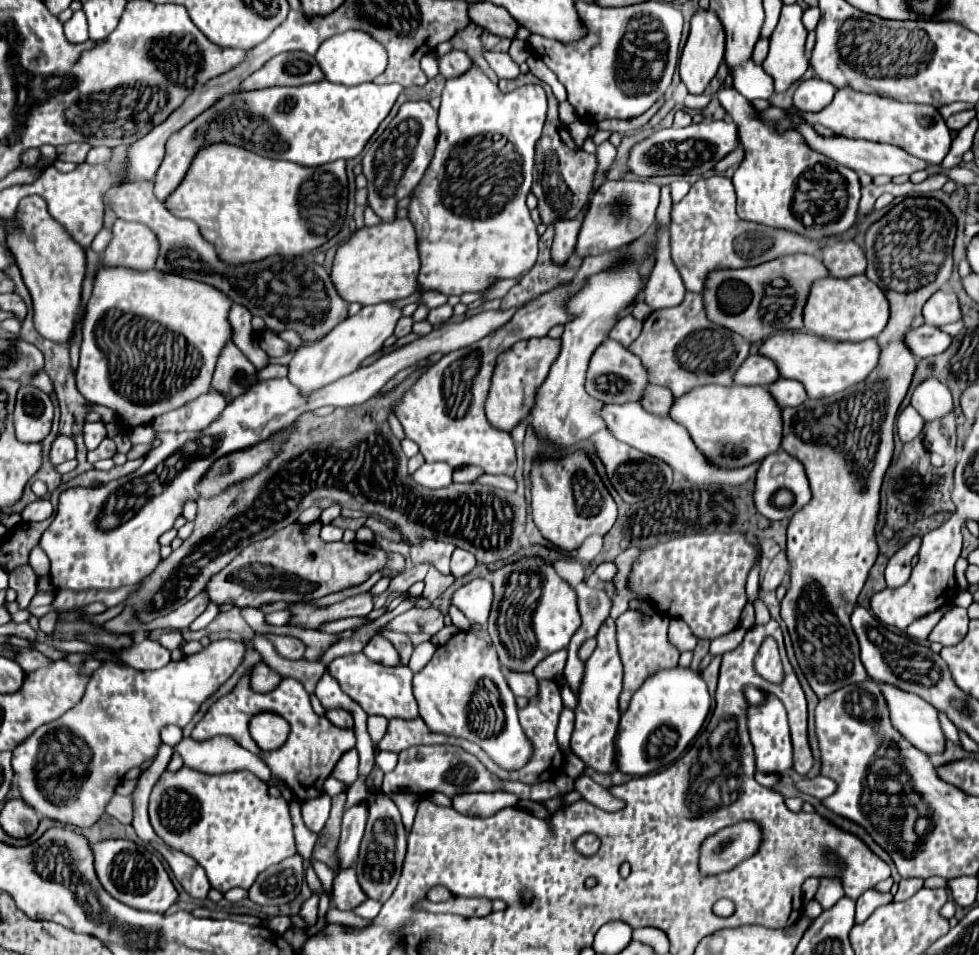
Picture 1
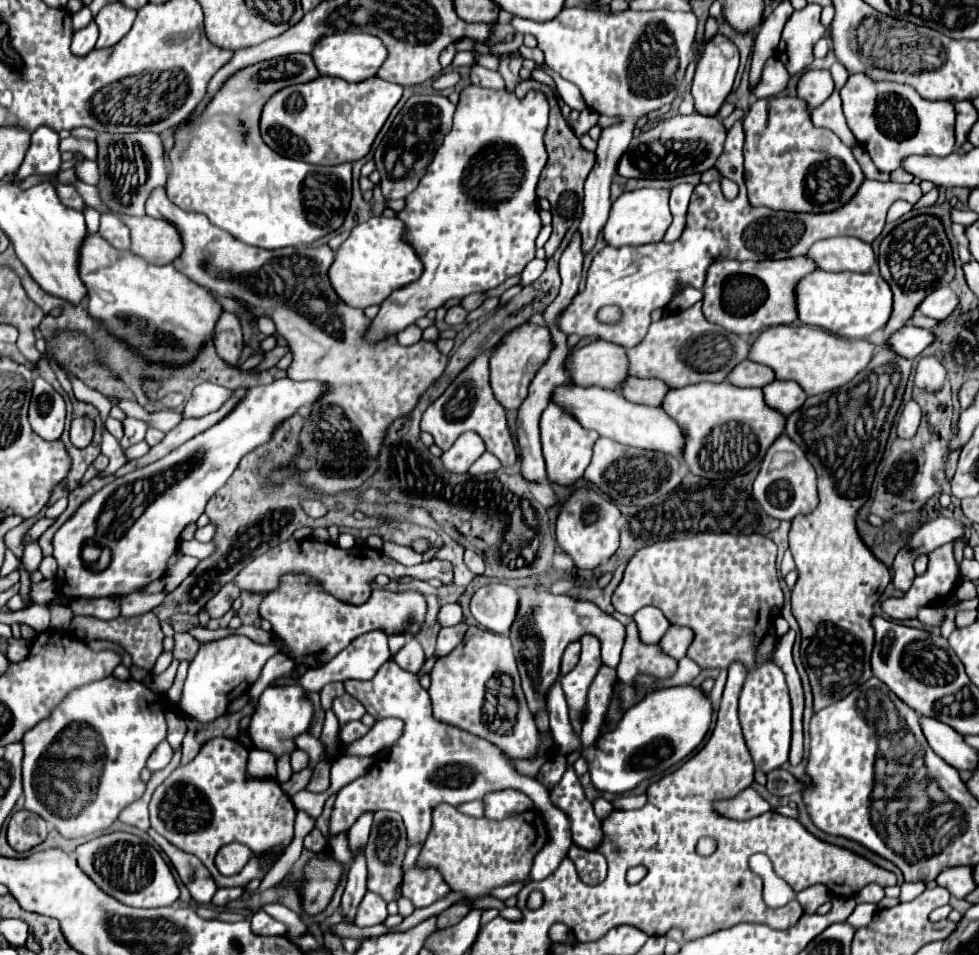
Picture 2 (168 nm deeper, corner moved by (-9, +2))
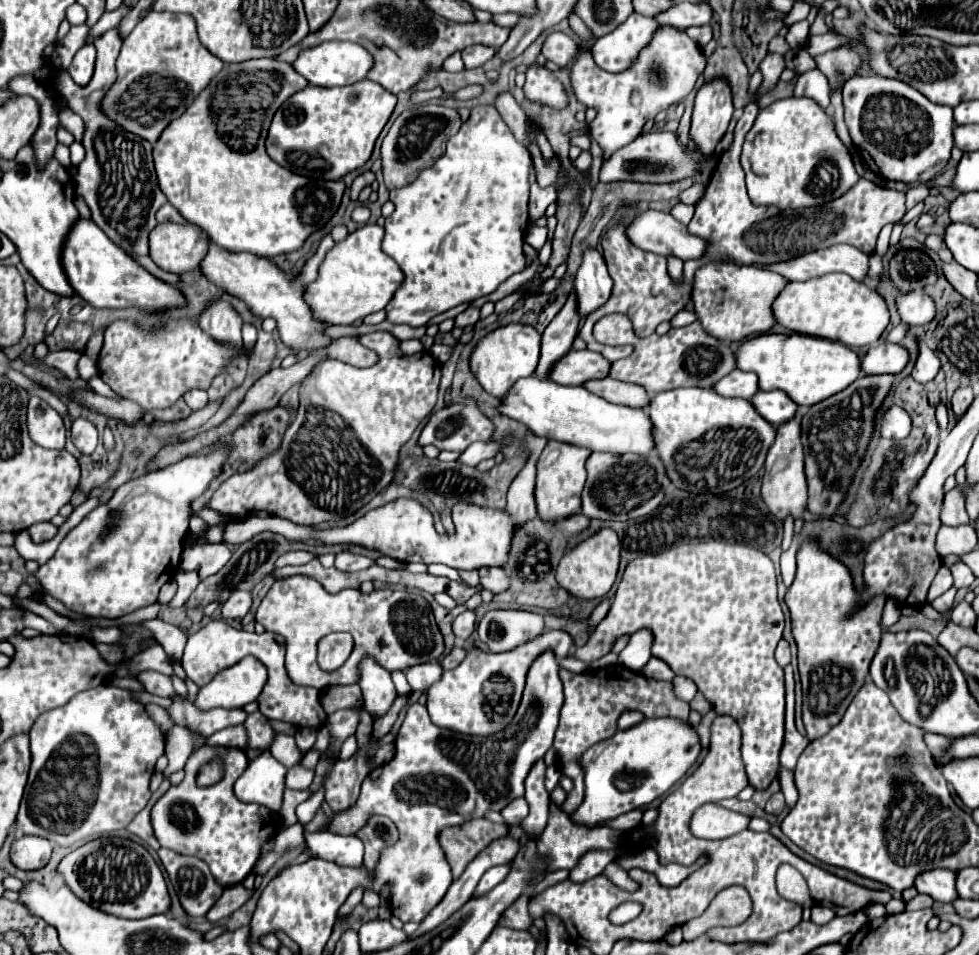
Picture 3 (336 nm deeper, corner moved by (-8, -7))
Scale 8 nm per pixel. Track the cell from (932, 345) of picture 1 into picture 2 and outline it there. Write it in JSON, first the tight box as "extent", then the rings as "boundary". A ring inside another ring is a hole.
{"extent":[888,324,934,360],"boundary":[[[912,324],[902,326],[898,332],[894,332],[888,338],[890,350],[894,350],[898,356],[904,356],[908,360],[916,358],[928,344],[934,342],[934,334],[924,328],[916,328]]]}

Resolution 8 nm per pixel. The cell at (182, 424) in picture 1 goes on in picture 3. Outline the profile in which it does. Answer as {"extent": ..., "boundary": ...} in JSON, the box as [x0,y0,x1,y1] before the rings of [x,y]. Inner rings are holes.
{"extent":[185,389,209,411],"boundary":[[[193,389],[193,391],[185,393],[185,401],[191,407],[191,411],[199,411],[199,409],[203,409],[209,403],[209,397],[207,397],[207,391]]]}

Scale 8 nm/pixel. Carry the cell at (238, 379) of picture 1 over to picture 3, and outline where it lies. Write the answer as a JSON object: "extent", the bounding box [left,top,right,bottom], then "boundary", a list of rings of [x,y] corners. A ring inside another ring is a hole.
{"extent":[199,301,243,347],"boundary":[[[223,301],[209,305],[199,321],[199,327],[203,329],[203,333],[213,337],[217,343],[229,345],[229,347],[243,345],[241,343],[241,325],[243,325],[241,317],[233,311],[233,307],[229,303],[223,303]]]}

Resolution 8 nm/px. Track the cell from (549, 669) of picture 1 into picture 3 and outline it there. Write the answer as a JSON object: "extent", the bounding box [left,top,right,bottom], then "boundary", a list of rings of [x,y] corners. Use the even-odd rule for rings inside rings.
{"extent":[571,539,785,789],"boundary":[[[709,539],[709,541],[695,541],[695,543],[689,543],[689,541],[682,541],[671,545],[671,549],[667,551],[660,551],[659,553],[647,553],[631,561],[623,573],[623,579],[617,587],[617,593],[615,593],[615,599],[613,599],[613,605],[607,613],[607,617],[595,627],[591,639],[587,641],[587,645],[575,649],[575,653],[571,657],[583,661],[585,665],[591,665],[593,661],[601,659],[603,655],[607,655],[611,651],[611,645],[613,641],[619,637],[619,635],[631,635],[635,633],[637,629],[641,627],[649,627],[655,635],[655,641],[653,641],[653,655],[667,661],[669,667],[677,673],[677,675],[685,675],[685,677],[691,677],[699,691],[711,701],[711,705],[715,707],[715,711],[719,715],[731,715],[739,727],[741,727],[741,733],[743,733],[743,763],[745,763],[745,769],[747,769],[747,777],[749,777],[749,783],[755,785],[757,789],[767,789],[769,783],[777,777],[777,771],[779,771],[779,753],[781,753],[781,747],[783,747],[783,735],[785,735],[785,681],[783,681],[783,669],[777,665],[775,661],[775,647],[783,635],[783,625],[785,625],[785,615],[783,615],[783,609],[779,605],[779,599],[777,599],[777,581],[775,581],[775,567],[773,567],[773,561],[763,553],[759,551],[755,545],[749,543],[737,543],[735,540],[721,541],[721,539]]]}

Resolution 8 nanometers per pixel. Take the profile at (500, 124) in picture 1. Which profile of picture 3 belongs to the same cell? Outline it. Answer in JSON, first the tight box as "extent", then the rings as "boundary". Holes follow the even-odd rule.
{"extent":[383,105,531,327],"boundary":[[[477,105],[471,109],[459,133],[447,141],[445,155],[433,167],[423,169],[411,185],[391,191],[395,211],[385,219],[383,249],[397,261],[405,273],[405,281],[385,307],[389,323],[405,323],[411,327],[427,325],[439,313],[477,297],[487,297],[505,279],[527,267],[523,227],[529,225],[527,201],[531,165],[529,151],[515,139],[497,109],[493,105]]]}

